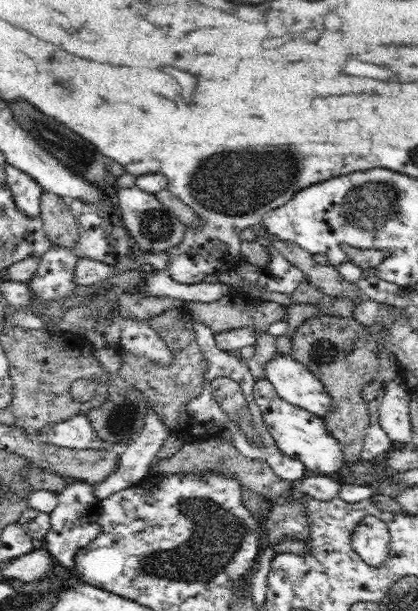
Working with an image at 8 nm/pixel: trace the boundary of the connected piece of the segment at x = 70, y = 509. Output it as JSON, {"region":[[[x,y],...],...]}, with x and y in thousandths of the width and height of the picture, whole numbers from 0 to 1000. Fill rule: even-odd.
{"region":[[[191,786],[160,792],[160,799],[151,805],[141,805],[139,827],[117,841],[122,864],[103,882],[110,900],[127,912],[127,925],[136,925],[156,935],[184,935],[184,903],[237,877],[239,864],[234,864],[232,851],[246,845],[239,835],[242,818],[227,812],[225,794],[208,787]]]}

